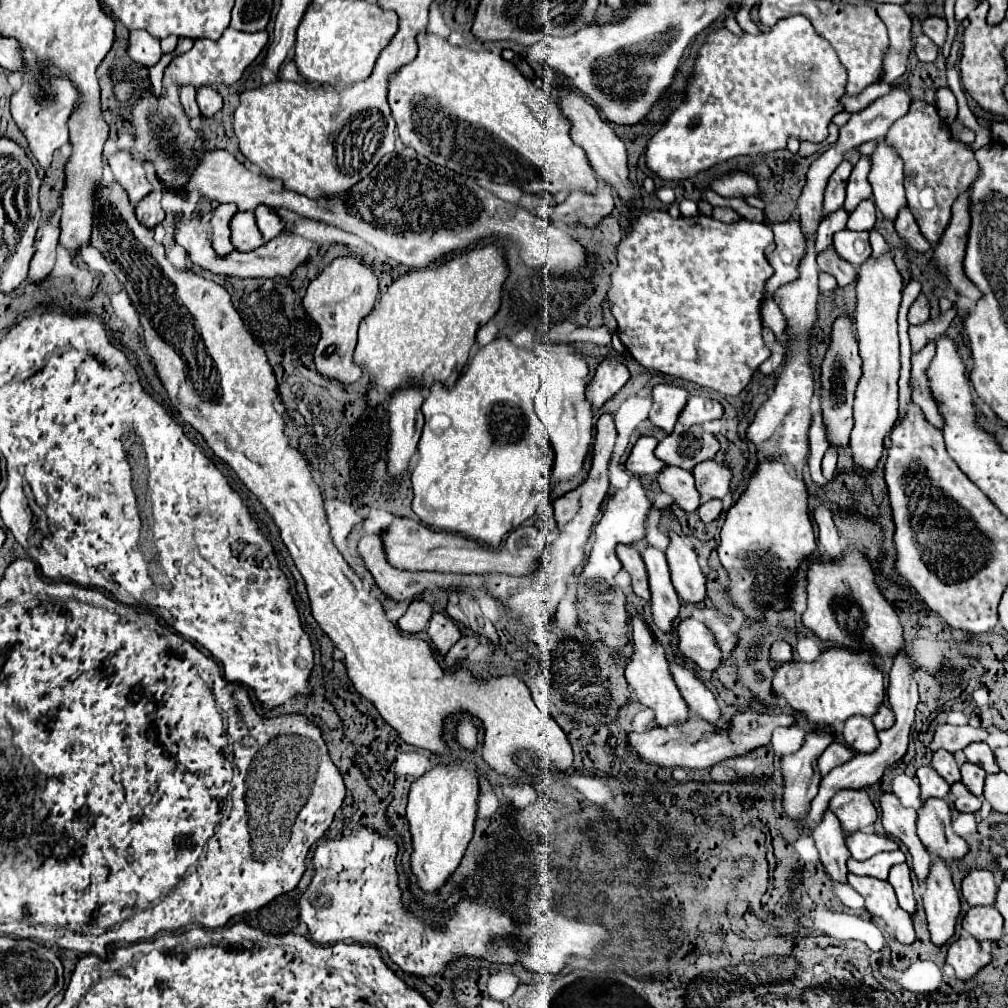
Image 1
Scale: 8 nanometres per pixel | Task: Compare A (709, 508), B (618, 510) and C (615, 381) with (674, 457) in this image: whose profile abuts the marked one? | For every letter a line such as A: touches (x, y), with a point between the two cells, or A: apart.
A: apart
B: apart
C: apart

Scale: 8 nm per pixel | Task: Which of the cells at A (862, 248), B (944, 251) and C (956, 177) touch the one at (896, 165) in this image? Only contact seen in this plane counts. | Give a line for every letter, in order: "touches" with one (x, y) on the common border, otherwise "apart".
A: apart
B: apart
C: touches (903, 168)

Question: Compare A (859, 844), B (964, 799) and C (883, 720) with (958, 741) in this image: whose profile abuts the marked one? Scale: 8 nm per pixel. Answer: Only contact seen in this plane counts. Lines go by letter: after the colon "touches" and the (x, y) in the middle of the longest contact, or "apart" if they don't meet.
A: apart
B: apart
C: apart

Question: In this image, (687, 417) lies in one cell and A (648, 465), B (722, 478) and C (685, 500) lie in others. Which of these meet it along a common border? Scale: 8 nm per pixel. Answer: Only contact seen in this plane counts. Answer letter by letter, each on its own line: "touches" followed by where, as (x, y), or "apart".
A: apart
B: apart
C: apart

